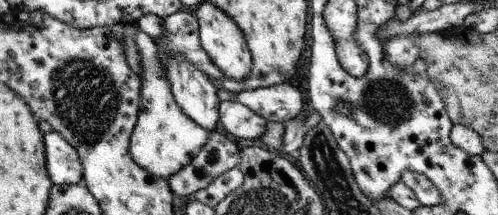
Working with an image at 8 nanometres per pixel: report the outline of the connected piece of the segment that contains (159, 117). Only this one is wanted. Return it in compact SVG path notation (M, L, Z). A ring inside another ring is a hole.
M138 30L134 37L141 58L143 79L143 95L140 103L144 109L139 113L139 123L131 135L132 159L160 179L171 179L183 167L188 166L199 155L199 151L210 139L210 131L200 127L195 120L190 119L172 95L171 83L167 78L167 71L160 65L160 51L155 40Z

